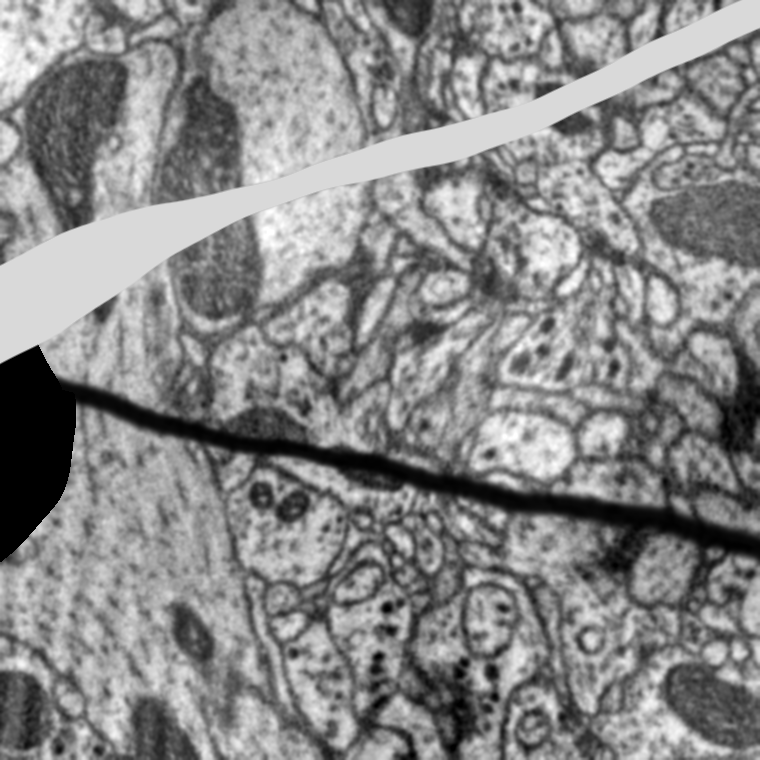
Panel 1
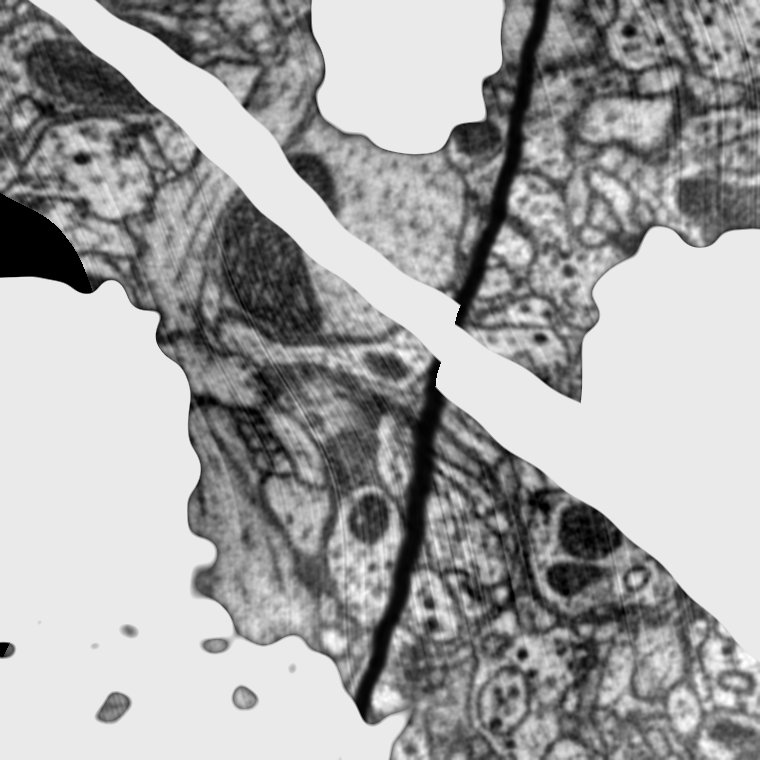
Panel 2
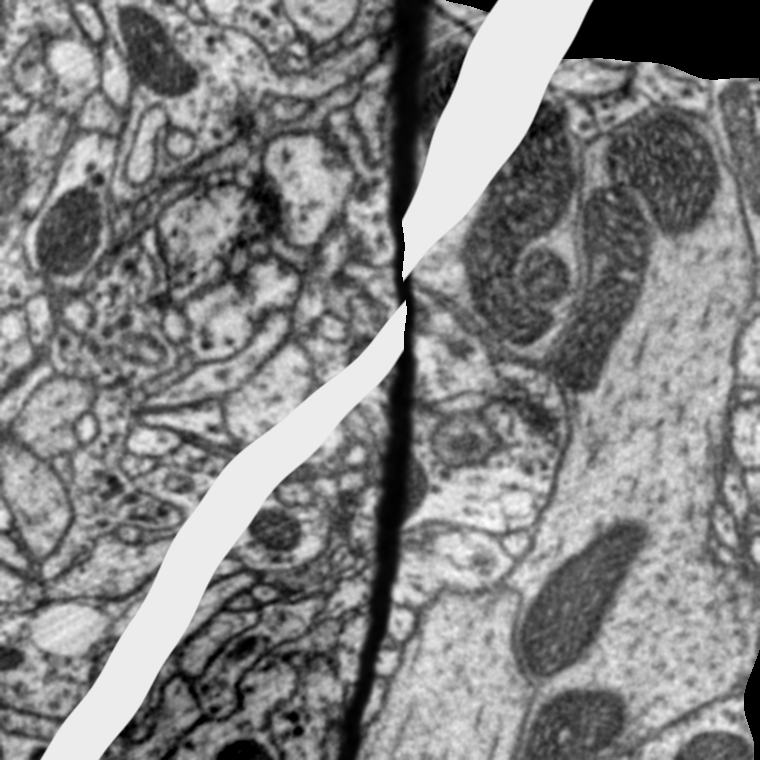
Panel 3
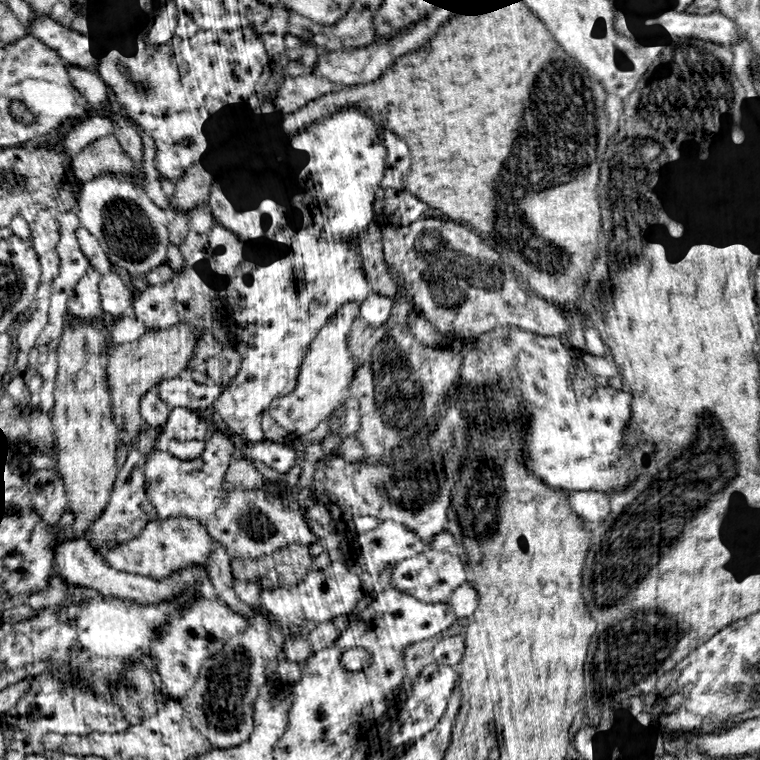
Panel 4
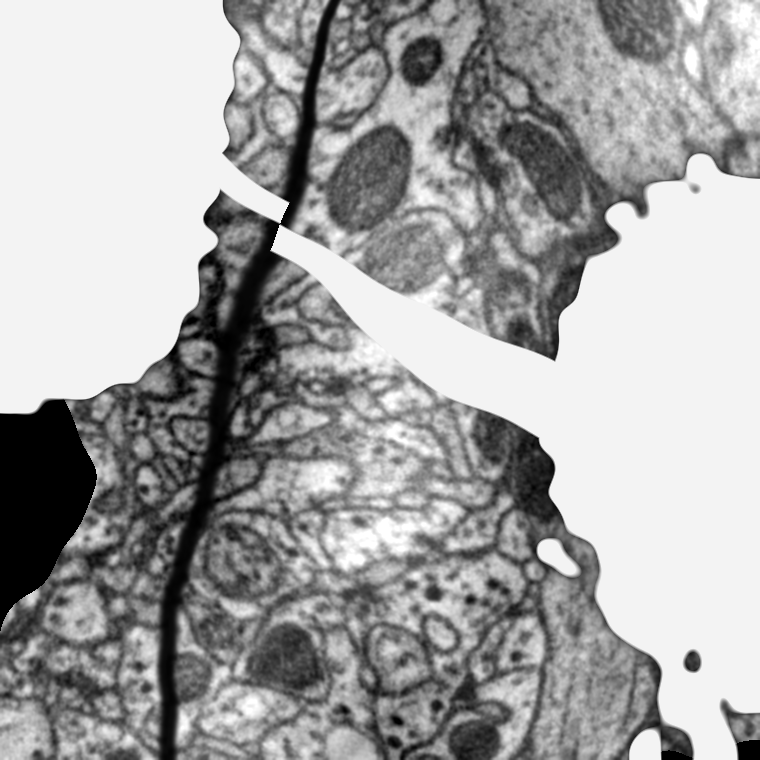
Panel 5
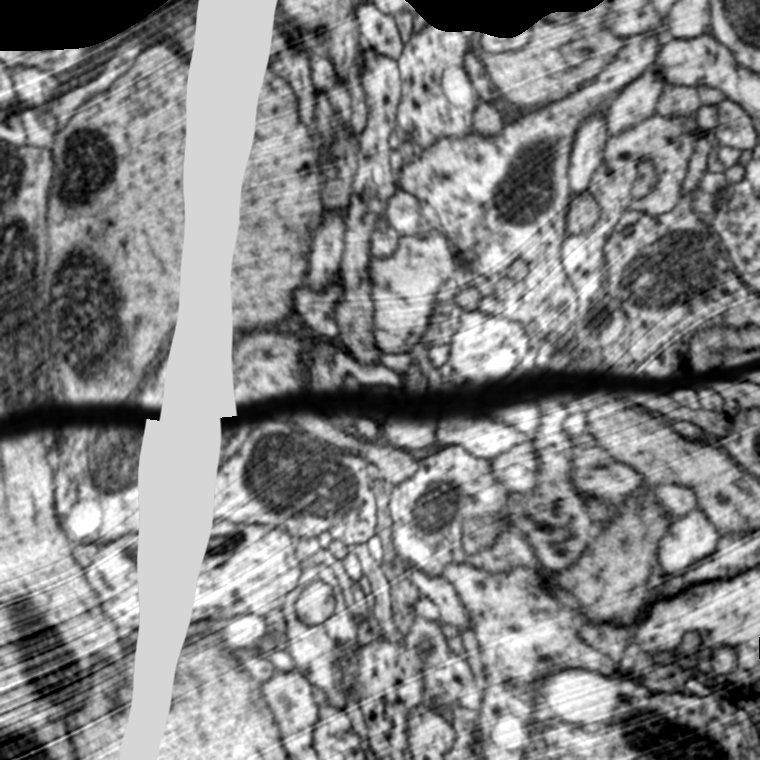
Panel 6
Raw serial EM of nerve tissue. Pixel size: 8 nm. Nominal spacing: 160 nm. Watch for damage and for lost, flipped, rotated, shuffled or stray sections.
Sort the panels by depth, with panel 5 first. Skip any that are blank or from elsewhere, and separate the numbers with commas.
5, 4, 3, 6, 1, 2

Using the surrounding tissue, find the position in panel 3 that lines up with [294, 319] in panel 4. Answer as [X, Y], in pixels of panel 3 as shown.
[244, 322]

